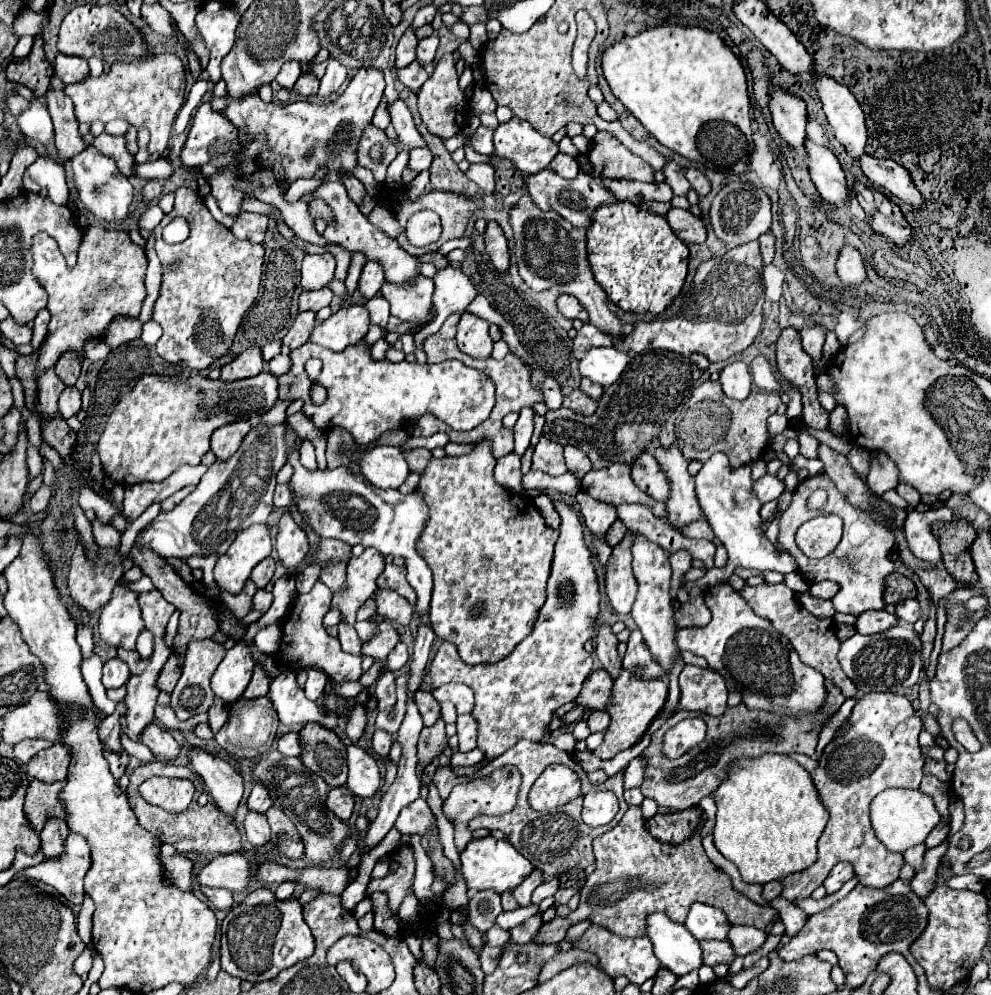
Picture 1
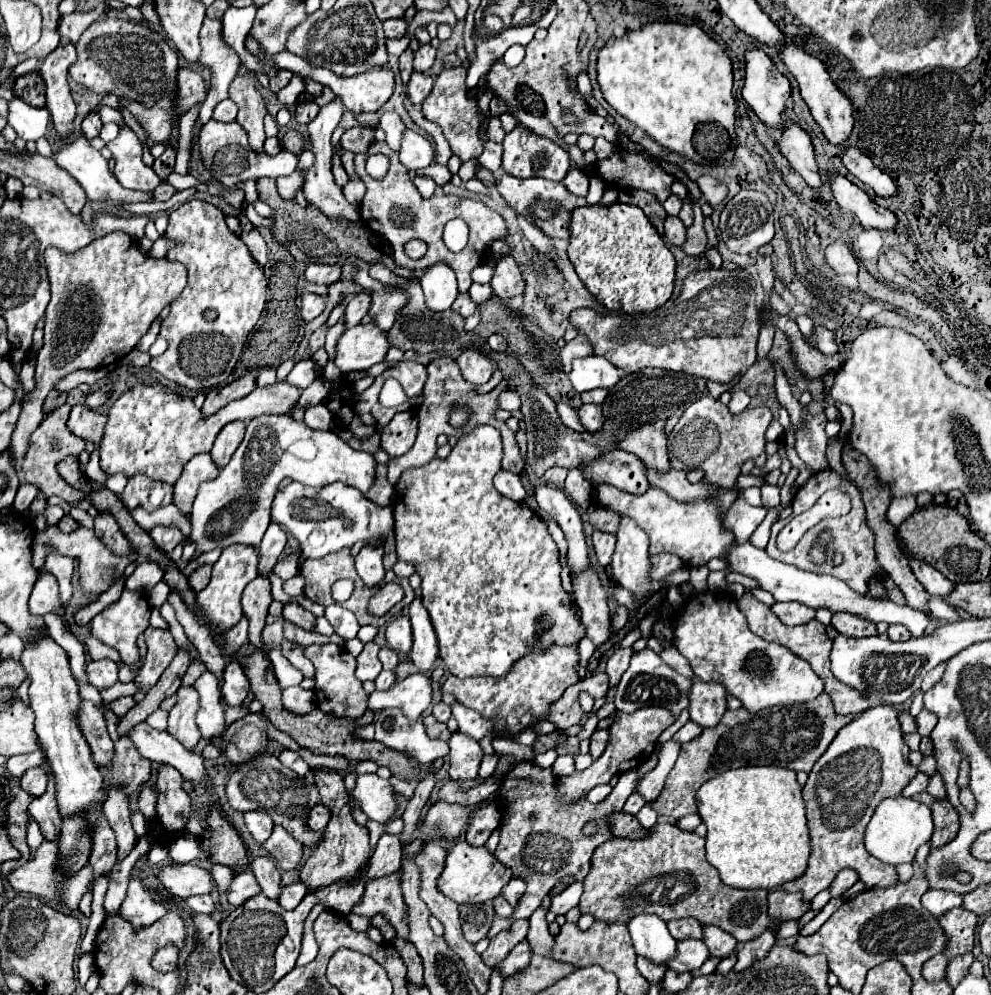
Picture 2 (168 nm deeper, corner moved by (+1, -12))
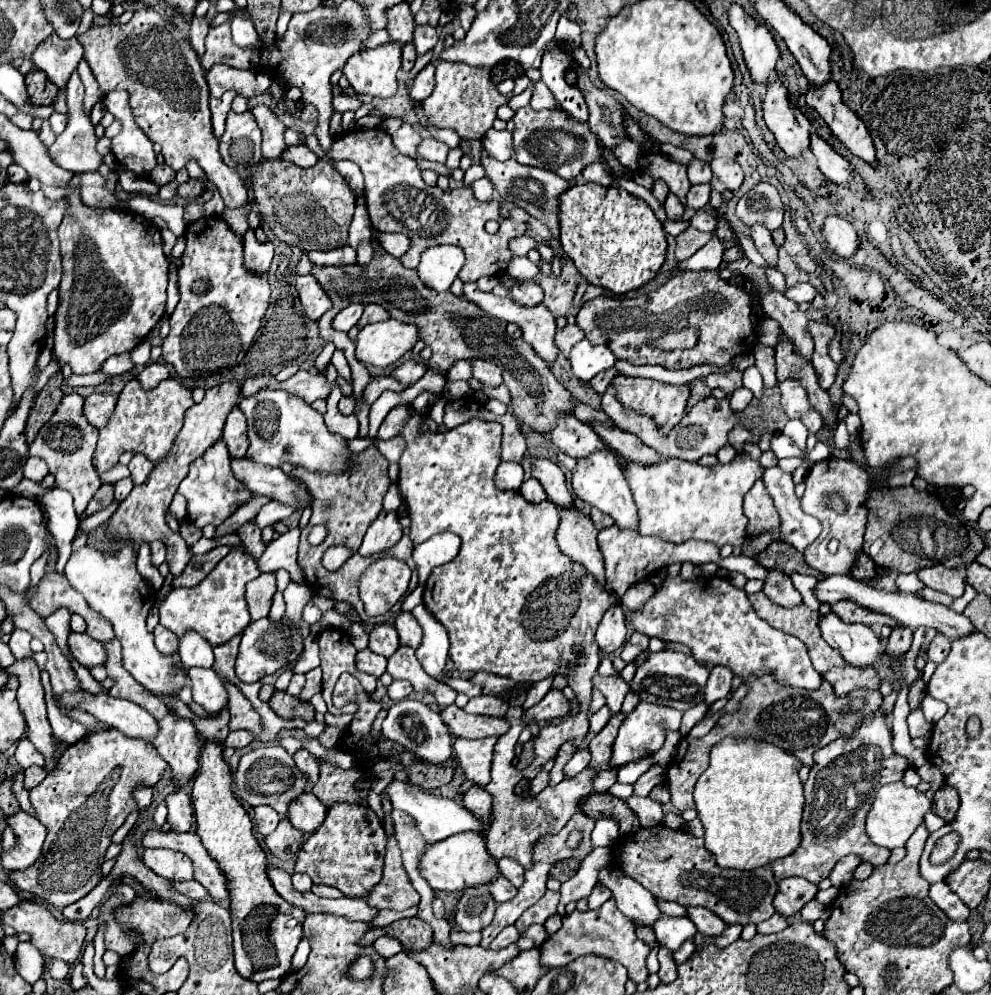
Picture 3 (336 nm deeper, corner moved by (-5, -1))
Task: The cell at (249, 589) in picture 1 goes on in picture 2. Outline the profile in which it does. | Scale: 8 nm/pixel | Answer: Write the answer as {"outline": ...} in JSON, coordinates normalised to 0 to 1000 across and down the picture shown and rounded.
{"outline":[[[244,619],[244,623],[232,635],[228,635],[228,645],[230,645],[228,655],[236,655],[244,647],[250,645],[250,623],[248,623],[248,619]]]}

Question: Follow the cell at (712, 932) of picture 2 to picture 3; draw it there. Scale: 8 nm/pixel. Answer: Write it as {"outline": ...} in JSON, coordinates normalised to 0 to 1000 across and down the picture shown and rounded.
{"outline":[[[694,912],[694,924],[710,940],[727,940],[733,932],[733,928],[727,926],[727,922],[723,922],[718,916],[710,912]]]}

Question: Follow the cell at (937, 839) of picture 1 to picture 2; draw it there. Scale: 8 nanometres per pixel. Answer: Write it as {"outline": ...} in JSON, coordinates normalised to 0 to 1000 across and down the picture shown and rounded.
{"outline":[[[945,804],[940,810],[940,818],[942,818],[942,838],[940,838],[938,850],[949,852],[955,846],[963,844],[963,840],[967,838],[967,832],[969,832],[967,816],[957,804]]]}

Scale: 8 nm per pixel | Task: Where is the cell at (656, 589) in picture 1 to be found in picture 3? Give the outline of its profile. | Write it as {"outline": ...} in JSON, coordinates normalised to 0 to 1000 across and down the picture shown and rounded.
{"outline":[[[605,451],[601,455],[595,455],[593,459],[585,461],[581,465],[581,471],[577,473],[577,489],[579,489],[579,495],[595,506],[597,510],[605,512],[607,516],[616,518],[620,522],[620,526],[628,532],[642,532],[644,528],[644,518],[642,518],[642,508],[640,508],[640,502],[638,502],[638,495],[634,491],[634,485],[632,485],[632,479],[626,471],[626,465],[624,461],[620,459],[618,453],[612,453],[612,451]]]}

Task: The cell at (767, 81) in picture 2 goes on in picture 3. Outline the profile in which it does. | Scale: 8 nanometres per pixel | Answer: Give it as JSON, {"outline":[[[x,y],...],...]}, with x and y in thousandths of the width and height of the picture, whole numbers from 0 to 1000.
{"outline":[[[743,3],[735,7],[735,21],[747,39],[751,61],[759,79],[773,85],[787,59],[785,45],[781,43],[777,31]]]}

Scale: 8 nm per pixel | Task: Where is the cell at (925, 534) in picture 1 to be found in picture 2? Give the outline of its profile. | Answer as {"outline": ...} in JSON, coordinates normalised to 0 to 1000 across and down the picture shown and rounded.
{"outline":[[[916,561],[916,567],[922,575],[922,579],[926,581],[926,585],[938,595],[938,599],[955,599],[963,587],[959,583],[955,583],[951,579],[951,575],[947,575],[942,569],[926,563],[926,561]]]}

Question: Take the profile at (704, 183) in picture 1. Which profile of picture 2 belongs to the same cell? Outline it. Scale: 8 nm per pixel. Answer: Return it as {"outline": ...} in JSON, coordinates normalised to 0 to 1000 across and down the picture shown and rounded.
{"outline":[[[706,177],[706,179],[702,181],[702,185],[704,185],[706,193],[708,193],[708,199],[710,199],[716,207],[725,207],[725,205],[731,201],[733,193],[735,193],[729,183],[725,183],[725,181],[716,179],[716,177]]]}

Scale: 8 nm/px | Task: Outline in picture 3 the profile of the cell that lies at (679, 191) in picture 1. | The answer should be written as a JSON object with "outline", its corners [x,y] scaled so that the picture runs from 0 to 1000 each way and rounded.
{"outline":[[[704,212],[704,214],[698,218],[696,226],[698,226],[700,230],[712,232],[712,234],[720,234],[720,232],[723,232],[723,220],[716,218],[712,212]]]}

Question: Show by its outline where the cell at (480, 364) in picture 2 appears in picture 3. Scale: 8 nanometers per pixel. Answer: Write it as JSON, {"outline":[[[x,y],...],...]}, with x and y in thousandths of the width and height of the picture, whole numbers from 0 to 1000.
{"outline":[[[478,361],[476,367],[478,367],[478,381],[482,381],[486,387],[490,389],[507,387],[507,375],[503,367],[494,363],[486,363],[486,361]]]}

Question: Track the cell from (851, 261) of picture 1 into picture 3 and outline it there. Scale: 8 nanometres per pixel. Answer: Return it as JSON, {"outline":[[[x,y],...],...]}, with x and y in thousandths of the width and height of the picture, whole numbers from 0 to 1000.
{"outline":[[[844,216],[842,218],[834,218],[831,228],[829,228],[829,236],[834,238],[836,248],[848,258],[858,260],[860,254],[866,248],[866,236],[864,236],[862,226],[856,224],[850,218],[844,218]]]}

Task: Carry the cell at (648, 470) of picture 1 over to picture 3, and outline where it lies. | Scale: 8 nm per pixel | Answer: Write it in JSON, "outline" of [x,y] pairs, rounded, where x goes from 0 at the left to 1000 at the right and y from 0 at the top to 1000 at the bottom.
{"outline":[[[565,415],[565,419],[561,421],[561,429],[555,435],[555,443],[567,455],[579,461],[587,461],[597,453],[609,451],[605,439],[597,431],[593,431],[591,425],[583,423],[579,415]]]}

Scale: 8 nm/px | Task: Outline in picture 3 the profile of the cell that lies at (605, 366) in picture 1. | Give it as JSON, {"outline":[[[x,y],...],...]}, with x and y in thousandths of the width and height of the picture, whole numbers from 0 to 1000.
{"outline":[[[591,341],[581,345],[575,353],[577,373],[583,381],[595,383],[601,375],[620,369],[622,359],[616,355],[612,347],[595,347]]]}

